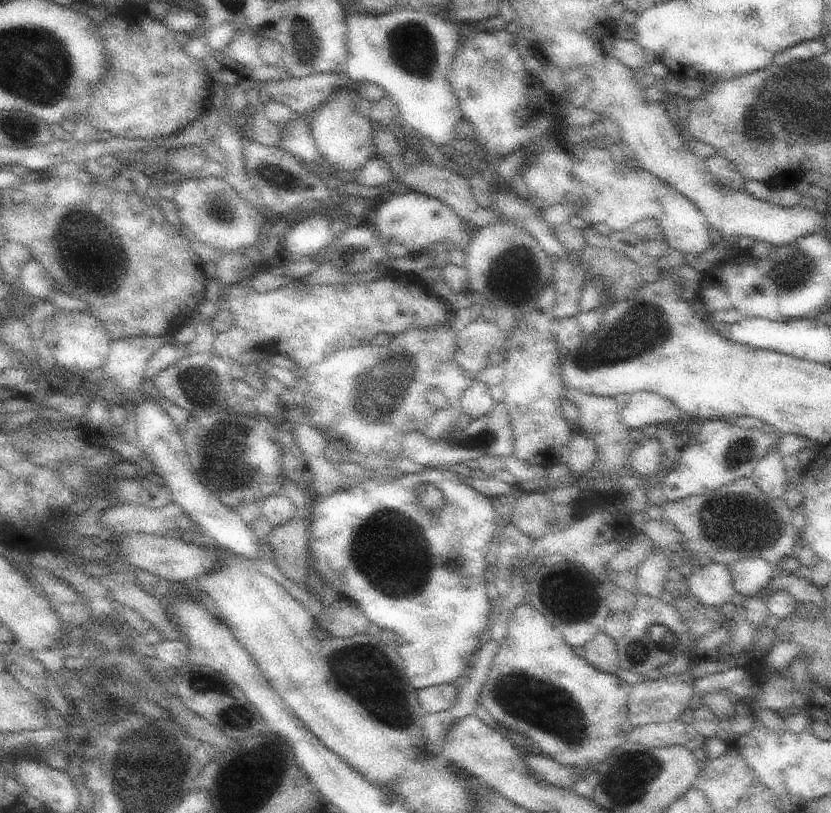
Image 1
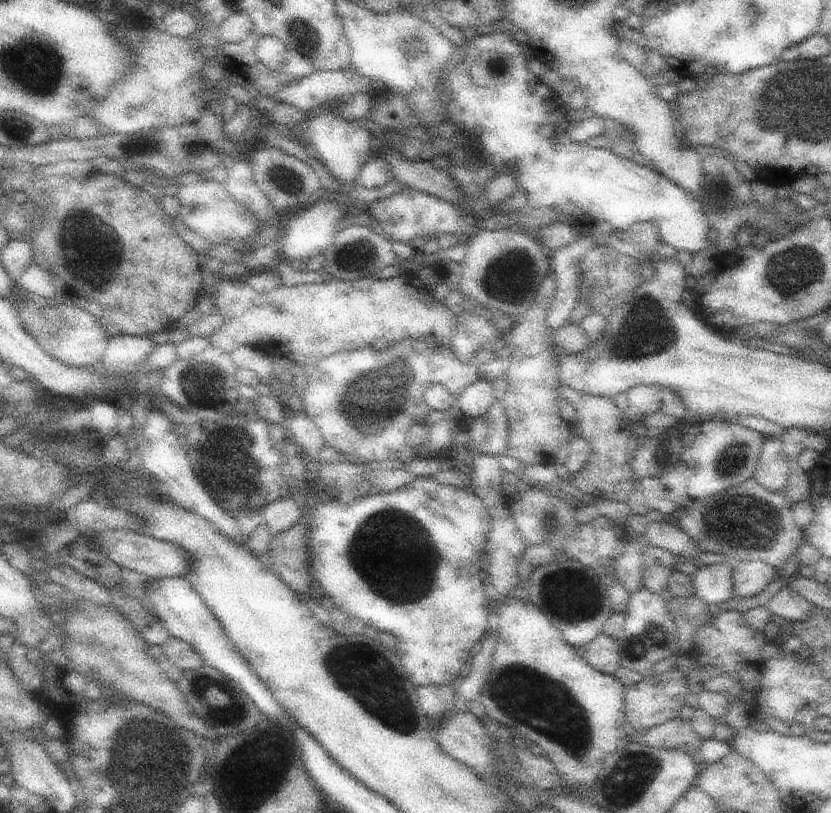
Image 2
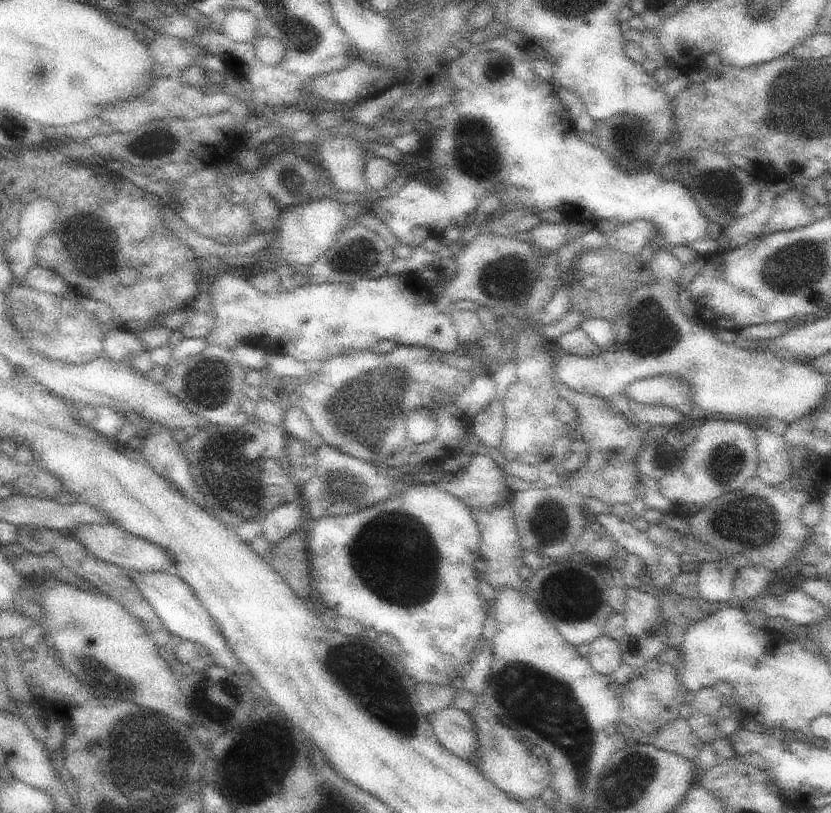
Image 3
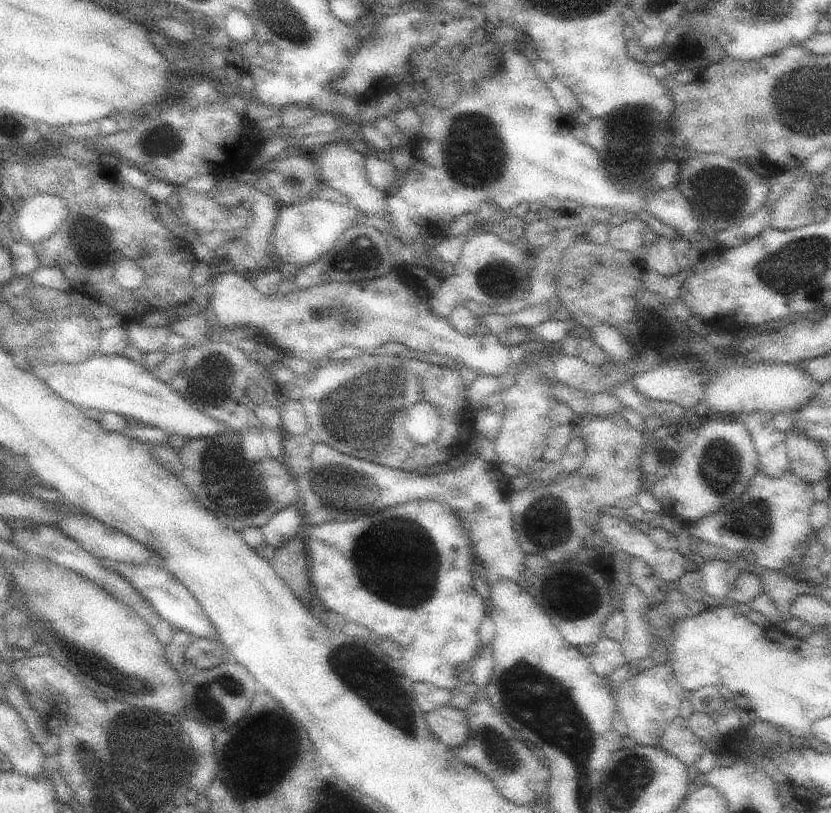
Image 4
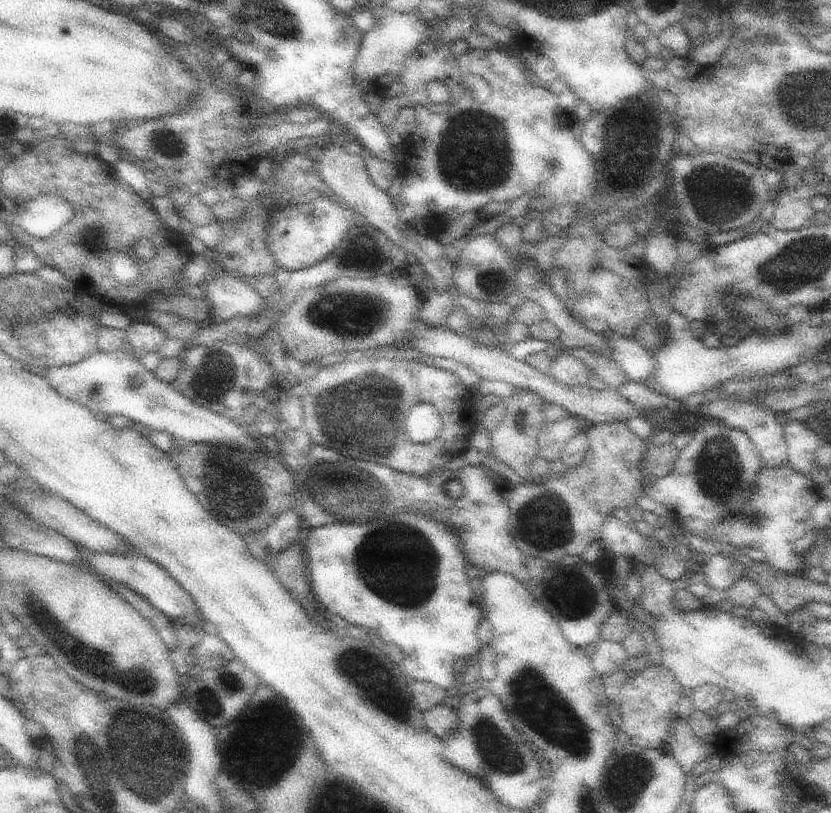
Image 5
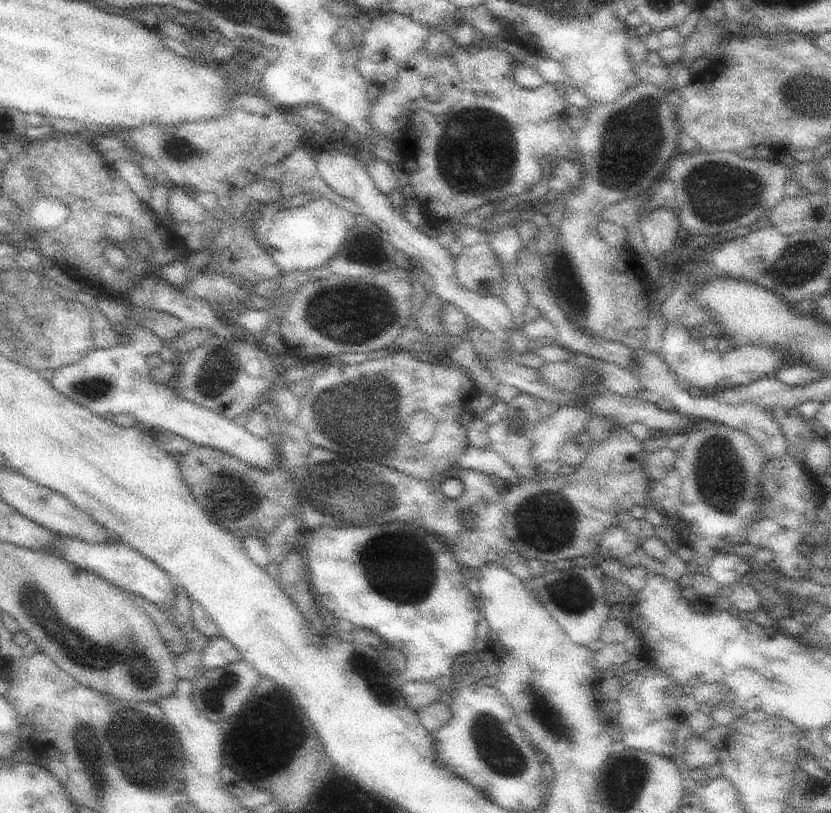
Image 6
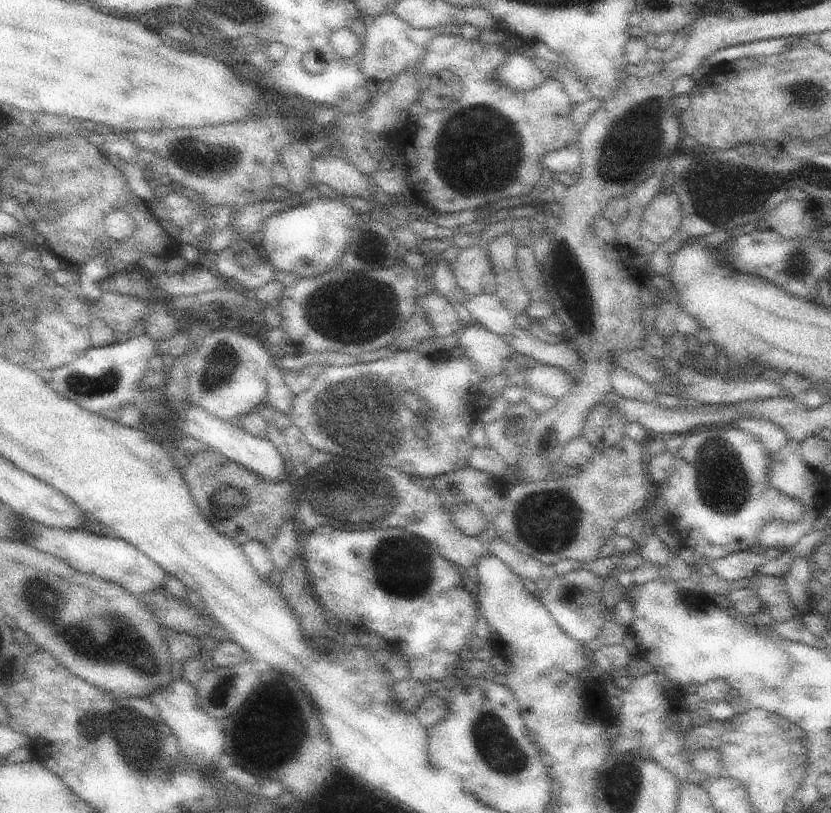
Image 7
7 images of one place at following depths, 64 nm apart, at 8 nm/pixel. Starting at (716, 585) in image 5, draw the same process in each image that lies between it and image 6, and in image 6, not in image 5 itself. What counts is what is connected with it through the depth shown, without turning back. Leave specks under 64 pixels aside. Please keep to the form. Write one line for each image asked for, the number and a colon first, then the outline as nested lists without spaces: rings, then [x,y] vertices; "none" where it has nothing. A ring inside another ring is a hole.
6: [[[717,554],[707,568],[711,580],[717,580],[725,590],[733,588],[737,580],[741,580],[745,574],[751,572],[747,556],[737,556],[737,554]]]

